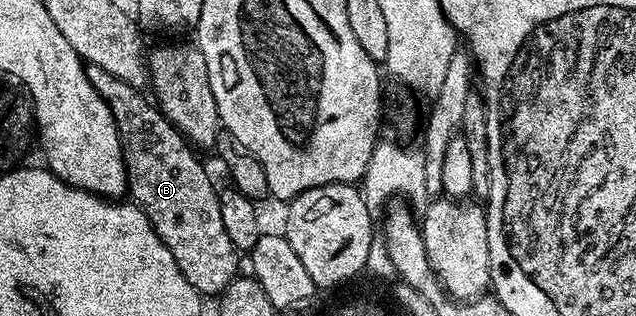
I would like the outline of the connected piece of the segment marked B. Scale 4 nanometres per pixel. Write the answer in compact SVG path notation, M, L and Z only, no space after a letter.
M86 63L85 69L88 81L92 81L92 89L96 89L96 93L104 97L108 109L112 109L112 121L118 130L122 156L126 162L126 186L133 206L139 207L146 214L150 230L157 233L160 241L164 241L180 273L184 273L184 281L188 281L188 285L192 285L192 289L196 289L203 297L221 296L224 288L239 274L240 253L232 245L228 232L224 230L224 221L220 217L219 188L214 187L205 165L194 156L195 148L188 145L186 136L168 122L166 116L149 98L146 100L142 96L143 92L139 88L128 85L128 81L120 77L112 77L108 69L100 69L100 65L95 63Z

